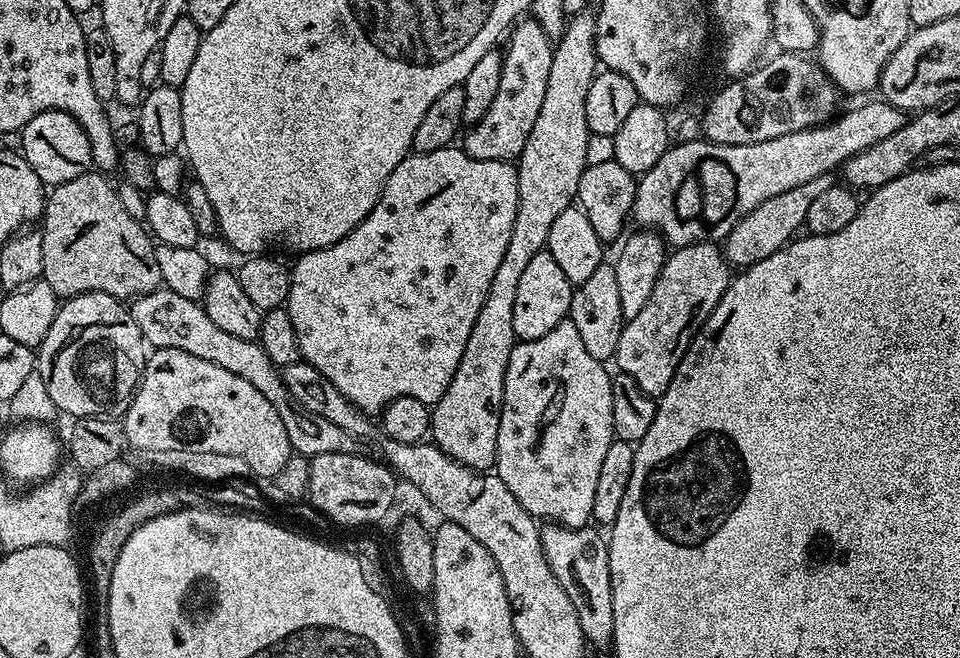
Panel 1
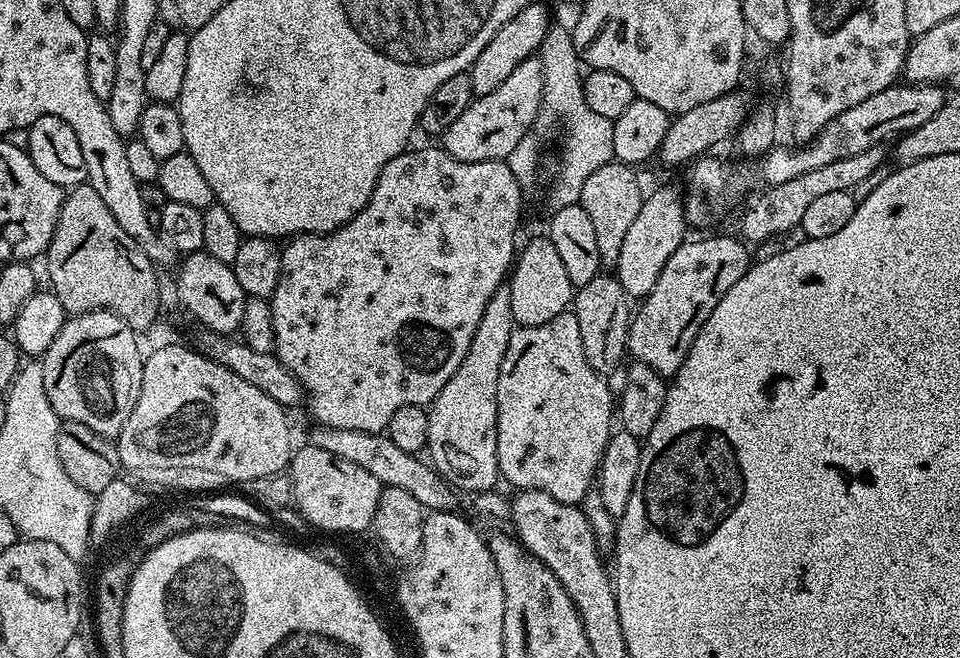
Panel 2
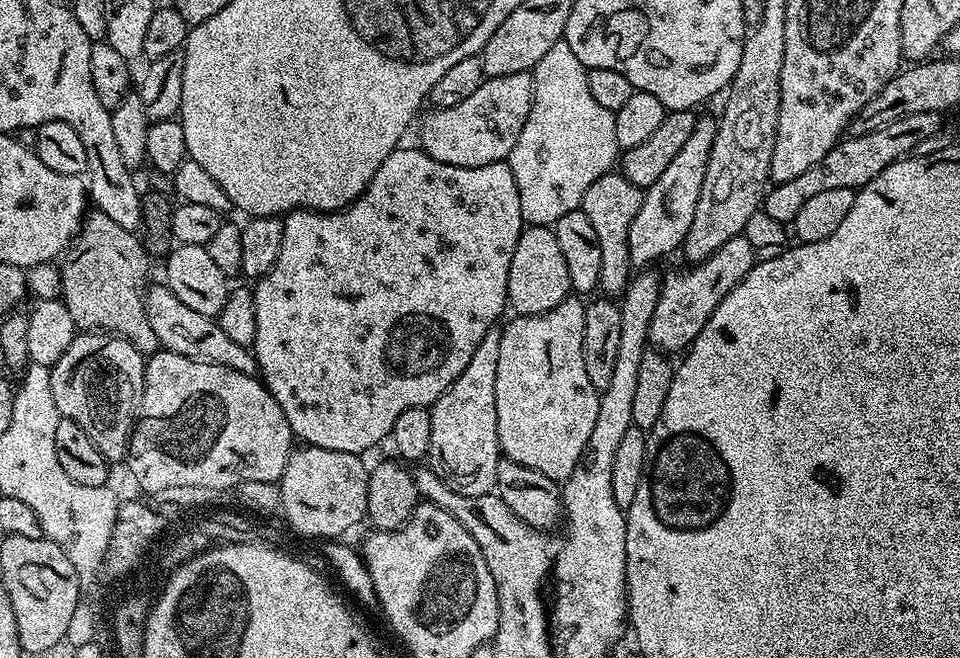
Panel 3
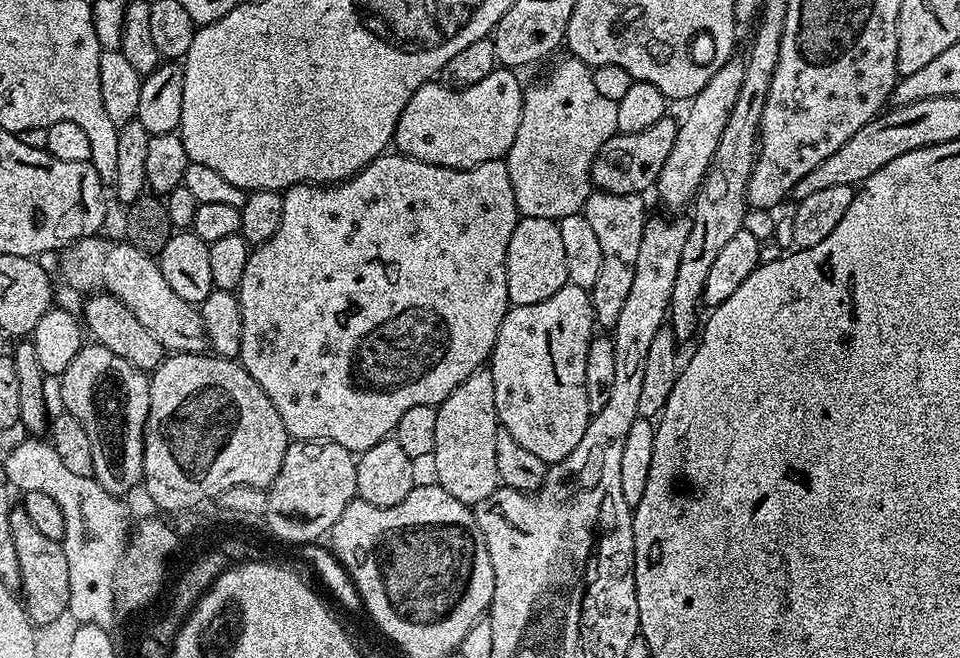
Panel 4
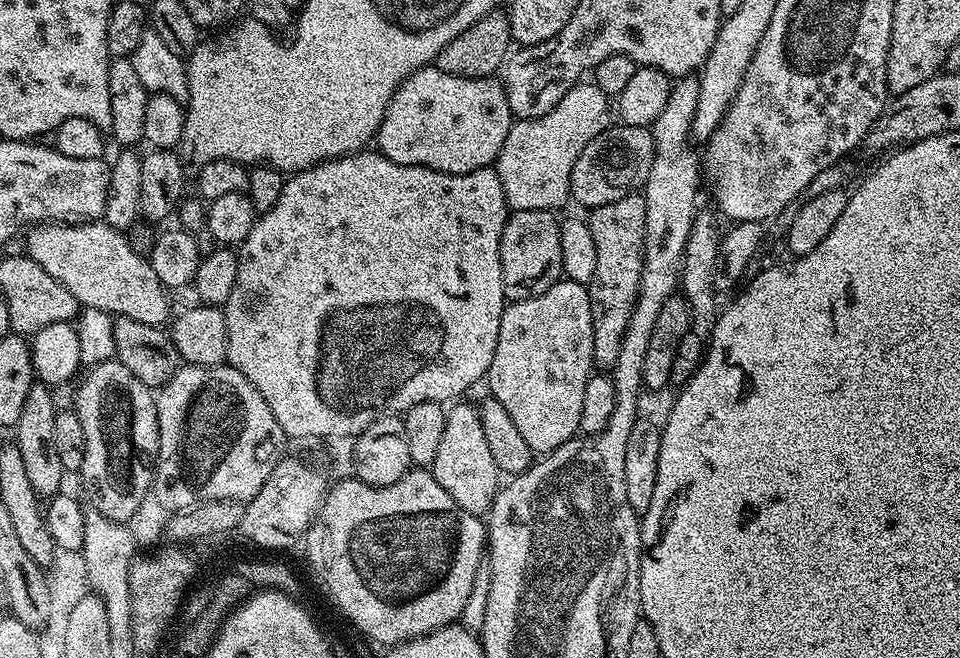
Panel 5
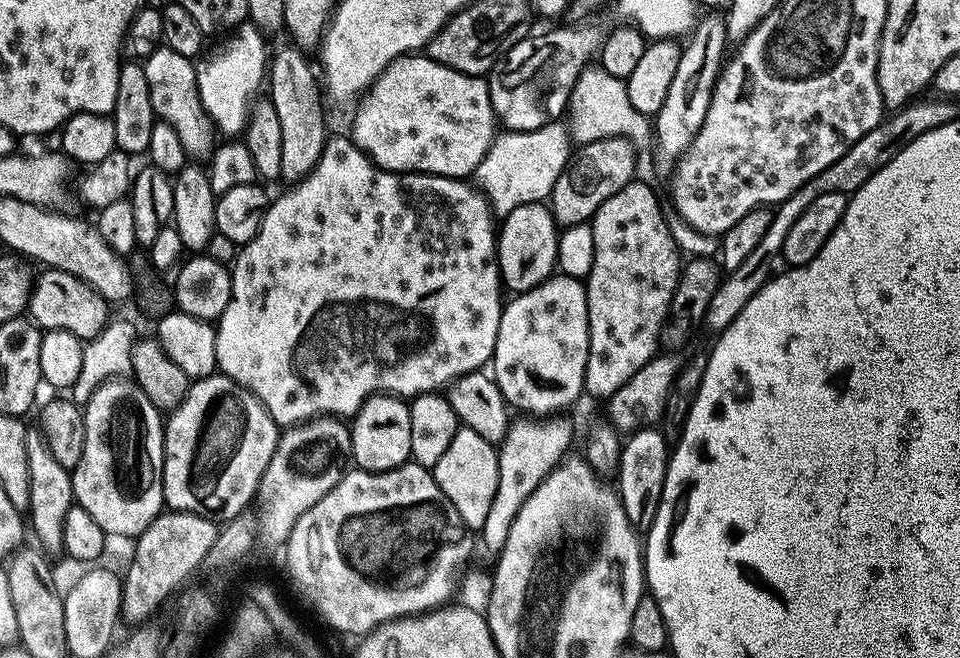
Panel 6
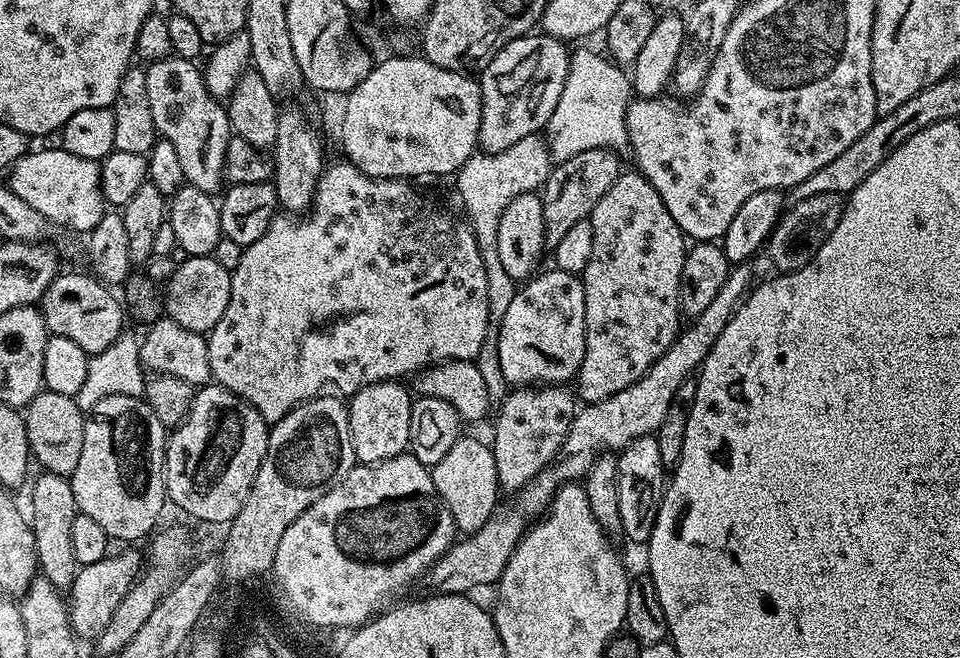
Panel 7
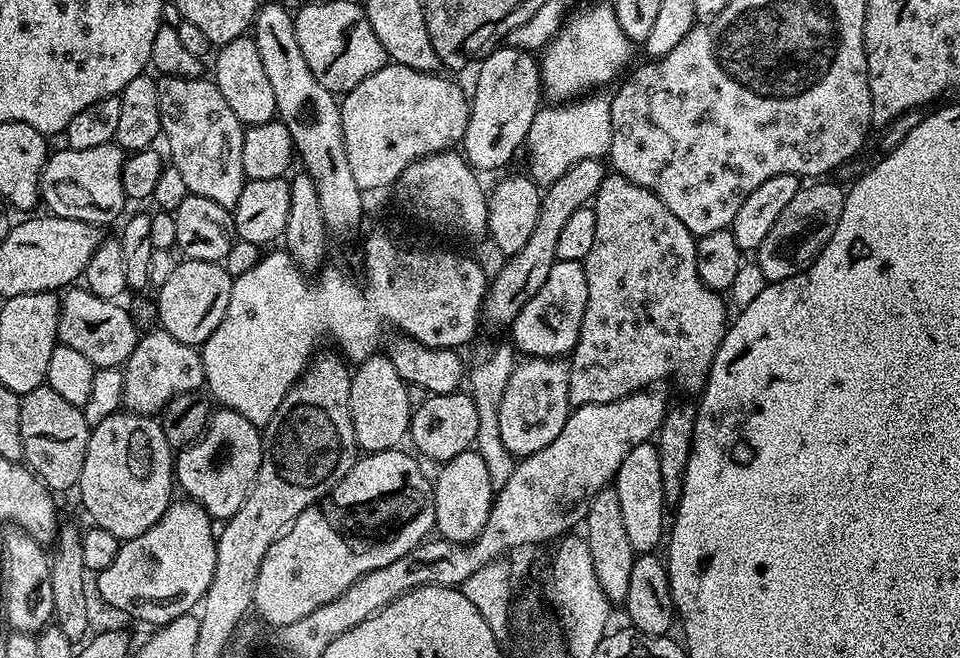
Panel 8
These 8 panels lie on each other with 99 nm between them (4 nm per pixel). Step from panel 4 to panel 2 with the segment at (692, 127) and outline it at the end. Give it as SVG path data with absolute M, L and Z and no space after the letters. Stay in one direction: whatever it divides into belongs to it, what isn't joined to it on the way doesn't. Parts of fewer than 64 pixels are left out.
M679 187L656 188L645 195L642 210L638 210L638 218L634 218L622 242L622 251L618 253L614 269L616 280L629 298L643 298L650 294L650 290L654 290L654 282L658 282L662 266L666 266L670 254L674 254L674 250L684 243L684 231L689 231L689 228L684 218L684 198Z

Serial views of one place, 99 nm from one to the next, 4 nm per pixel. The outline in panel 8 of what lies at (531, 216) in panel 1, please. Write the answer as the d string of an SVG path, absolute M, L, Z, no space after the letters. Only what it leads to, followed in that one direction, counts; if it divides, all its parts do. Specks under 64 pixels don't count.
M475 450L466 451L454 458L445 460L439 465L439 468L440 473L434 476L432 490L434 514L436 515L435 531L443 539L455 544L468 544L478 538L480 531L486 526L486 518L490 518L490 510L494 499L494 489L490 482L490 470L486 468L486 462L482 458L482 454L478 454Z

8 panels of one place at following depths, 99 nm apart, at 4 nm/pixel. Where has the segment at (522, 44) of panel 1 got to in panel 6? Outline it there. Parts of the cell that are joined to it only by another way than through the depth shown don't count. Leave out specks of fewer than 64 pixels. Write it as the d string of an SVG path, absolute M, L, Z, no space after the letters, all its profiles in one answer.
M405 54L390 62L390 66L386 66L372 87L367 89L364 98L356 108L350 136L371 158L373 164L388 172L471 177L490 150L492 139L498 135L498 121L492 108L487 79L450 70L426 54Z

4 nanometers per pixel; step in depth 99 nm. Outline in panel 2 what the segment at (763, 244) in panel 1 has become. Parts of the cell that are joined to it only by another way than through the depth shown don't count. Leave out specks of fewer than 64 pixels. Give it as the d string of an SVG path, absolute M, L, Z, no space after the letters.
M880 146L862 150L862 154L853 154L851 158L838 158L838 162L829 162L818 170L806 170L806 174L798 174L798 178L790 178L790 182L765 187L765 192L745 210L744 217L740 220L739 235L749 245L755 246L771 236L784 236L792 231L795 233L802 222L802 214L806 214L810 207L810 202L838 190L852 192L859 184L867 185L884 160L884 150Z

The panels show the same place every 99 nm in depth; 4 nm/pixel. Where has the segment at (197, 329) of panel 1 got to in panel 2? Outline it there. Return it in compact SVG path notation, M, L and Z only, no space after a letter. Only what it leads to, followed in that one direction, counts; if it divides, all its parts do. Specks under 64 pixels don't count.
M316 426L313 429L310 443L319 452L330 450L330 454L334 454L338 458L346 458L346 462L354 462L358 466L362 466L362 470L370 470L370 474L374 474L374 478L378 478L378 482L384 488L397 488L414 494L414 498L418 498L418 502L429 513L450 512L457 507L455 505L457 493L451 484L447 484L442 477L436 474L436 469L432 467L431 463L419 455L394 446L394 442L390 442L387 434L360 430L338 430L323 426Z

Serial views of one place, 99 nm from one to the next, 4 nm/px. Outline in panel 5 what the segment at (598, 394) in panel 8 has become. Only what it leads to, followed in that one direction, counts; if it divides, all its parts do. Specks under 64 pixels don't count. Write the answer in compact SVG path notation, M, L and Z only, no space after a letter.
M640 194L618 198L618 202L606 202L606 206L591 209L587 222L590 234L594 234L594 246L598 253L594 278L587 285L594 334L592 358L599 367L600 364L604 367L601 369L608 370L618 358L624 327L628 325L628 315L632 313L636 292L640 289L640 271L644 266L641 245L646 230L646 202Z

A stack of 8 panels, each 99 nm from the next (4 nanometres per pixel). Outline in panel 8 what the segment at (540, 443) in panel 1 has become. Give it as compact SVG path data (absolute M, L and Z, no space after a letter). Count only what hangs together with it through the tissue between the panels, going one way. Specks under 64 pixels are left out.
M557 260L550 274L546 274L546 282L542 282L542 286L530 297L526 306L522 306L518 318L512 321L511 343L517 349L520 347L525 357L567 357L576 347L580 337L582 318L586 314L587 297L588 283L583 263L578 260Z

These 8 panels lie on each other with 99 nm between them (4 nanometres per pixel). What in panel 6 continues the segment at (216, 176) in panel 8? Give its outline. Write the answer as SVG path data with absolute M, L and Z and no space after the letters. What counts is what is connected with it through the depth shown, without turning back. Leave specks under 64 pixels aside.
M161 46L143 61L143 65L146 70L146 82L150 86L150 102L154 106L157 117L174 126L174 130L178 130L178 138L182 138L182 146L189 157L207 157L218 143L218 134L198 94L196 64L189 57Z

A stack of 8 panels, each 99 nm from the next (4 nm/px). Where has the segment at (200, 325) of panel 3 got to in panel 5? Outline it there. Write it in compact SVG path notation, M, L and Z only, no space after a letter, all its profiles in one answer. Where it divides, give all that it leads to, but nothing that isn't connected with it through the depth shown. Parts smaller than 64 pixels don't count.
M49 222L35 225L27 236L26 255L38 262L54 282L62 282L83 307L96 307L113 317L125 316L157 326L169 323L169 293L158 282L147 259L130 250L121 229L103 222Z

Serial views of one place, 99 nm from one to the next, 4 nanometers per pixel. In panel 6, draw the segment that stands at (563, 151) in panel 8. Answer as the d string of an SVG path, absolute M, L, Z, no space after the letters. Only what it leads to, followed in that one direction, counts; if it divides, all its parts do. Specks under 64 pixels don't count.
M598 64L584 68L571 92L568 125L573 139L579 145L612 136L627 136L640 157L640 161L636 164L636 179L646 182L651 179L650 174L655 173L654 128L649 117L634 110L634 106L630 103L627 83L606 73L606 70Z

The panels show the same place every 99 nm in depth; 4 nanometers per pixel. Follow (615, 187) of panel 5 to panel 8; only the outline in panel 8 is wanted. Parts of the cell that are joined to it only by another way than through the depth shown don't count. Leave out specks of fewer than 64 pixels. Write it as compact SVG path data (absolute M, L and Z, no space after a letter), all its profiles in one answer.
M586 158L570 166L553 184L543 189L538 210L538 222L534 226L534 234L530 234L530 242L518 250L518 254L505 259L502 270L491 279L488 285L488 294L484 297L482 316L492 324L511 325L518 318L522 306L540 289L542 282L546 282L546 274L550 274L553 264L556 263L556 247L558 238L562 238L562 226L570 222L570 214L574 210L585 207L595 197L596 191L602 186L606 175L603 159Z

